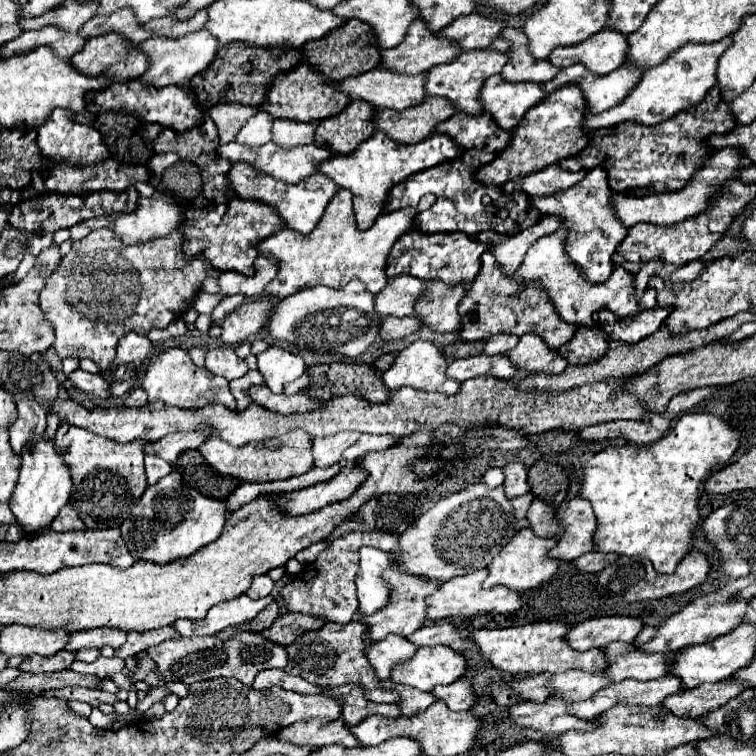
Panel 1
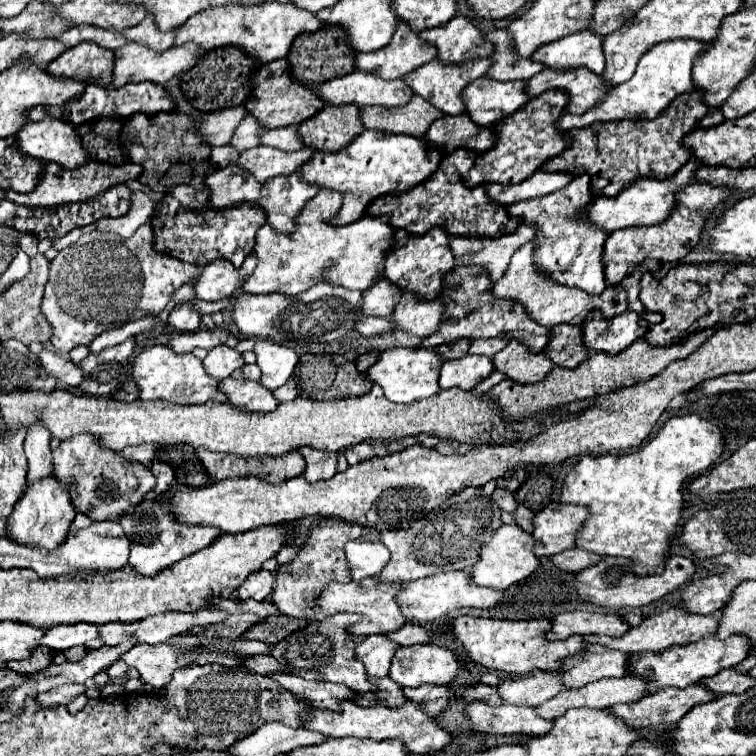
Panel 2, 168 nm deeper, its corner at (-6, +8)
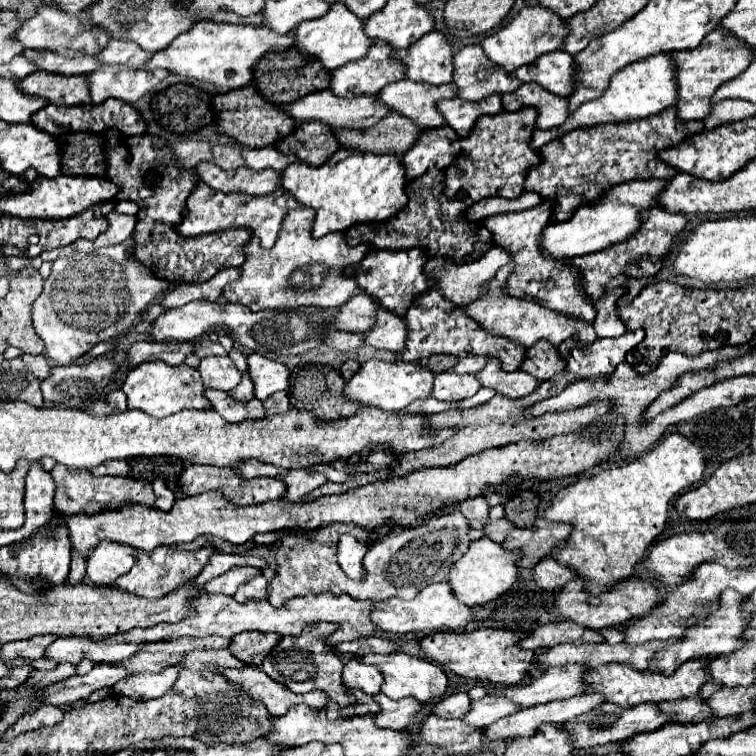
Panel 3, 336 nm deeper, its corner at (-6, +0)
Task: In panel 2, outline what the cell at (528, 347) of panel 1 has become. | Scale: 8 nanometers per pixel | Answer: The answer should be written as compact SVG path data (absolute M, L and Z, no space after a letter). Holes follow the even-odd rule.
M512 339L508 345L492 357L494 371L504 373L516 383L536 383L548 375L554 363L542 353L530 353L520 341Z

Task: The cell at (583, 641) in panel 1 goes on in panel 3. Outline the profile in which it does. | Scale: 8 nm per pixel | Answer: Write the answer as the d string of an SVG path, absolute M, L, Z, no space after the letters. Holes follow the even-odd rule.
M558 621L558 623L546 623L546 625L536 627L532 635L520 641L520 647L534 651L534 649L544 649L544 647L550 649L558 643L584 643L584 641L602 643L604 637L596 629L588 629L572 621Z

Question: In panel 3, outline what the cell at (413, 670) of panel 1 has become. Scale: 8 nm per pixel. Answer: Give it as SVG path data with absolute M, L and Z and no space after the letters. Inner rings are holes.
M390 653L390 655L364 655L364 663L378 665L382 675L384 675L384 685L382 693L388 695L390 699L404 699L404 697L414 697L422 703L440 699L446 689L448 689L448 677L446 673L432 661L418 659L406 653Z

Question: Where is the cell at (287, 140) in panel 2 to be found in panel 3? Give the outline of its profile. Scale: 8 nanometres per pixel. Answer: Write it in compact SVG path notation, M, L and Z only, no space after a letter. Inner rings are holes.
M260 147L260 149L246 149L244 161L246 161L246 167L250 167L254 171L260 171L260 169L266 169L266 167L282 171L290 163L296 161L296 155L292 155L292 153L286 155L286 153L278 151L276 147Z

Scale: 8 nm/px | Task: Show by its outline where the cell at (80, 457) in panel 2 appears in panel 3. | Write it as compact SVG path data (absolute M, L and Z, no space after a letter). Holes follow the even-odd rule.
M56 465L52 471L54 483L56 483L56 495L54 495L54 507L58 513L70 517L70 515L94 515L106 509L116 509L128 503L142 503L142 505L154 505L156 495L152 491L150 481L142 479L130 479L130 477L94 477L88 469L68 469L64 465Z

